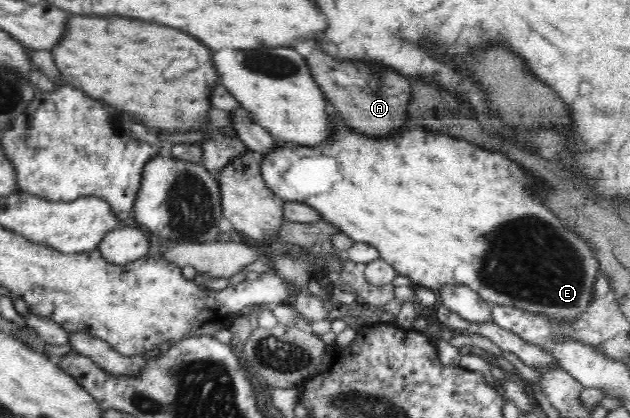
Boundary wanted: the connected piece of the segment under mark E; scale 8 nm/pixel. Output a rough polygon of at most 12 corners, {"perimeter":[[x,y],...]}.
{"perimeter":[[411,123],[263,154],[412,286],[571,326],[597,261],[501,153]]}

